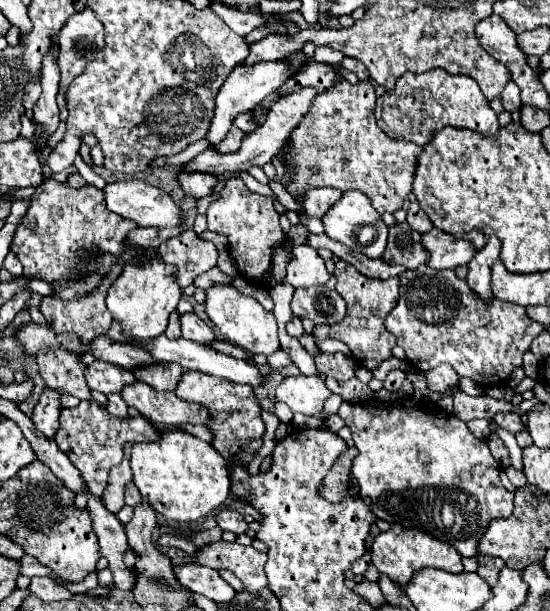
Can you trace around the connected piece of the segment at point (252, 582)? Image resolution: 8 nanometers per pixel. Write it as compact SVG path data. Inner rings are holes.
M212 542L204 548L198 548L196 554L194 554L194 562L200 564L200 566L208 566L208 568L214 568L214 570L230 570L234 572L246 586L248 592L260 592L260 588L266 586L266 574L264 574L264 564L266 564L266 554L264 552L258 552L254 550L252 546L240 546L238 542Z

